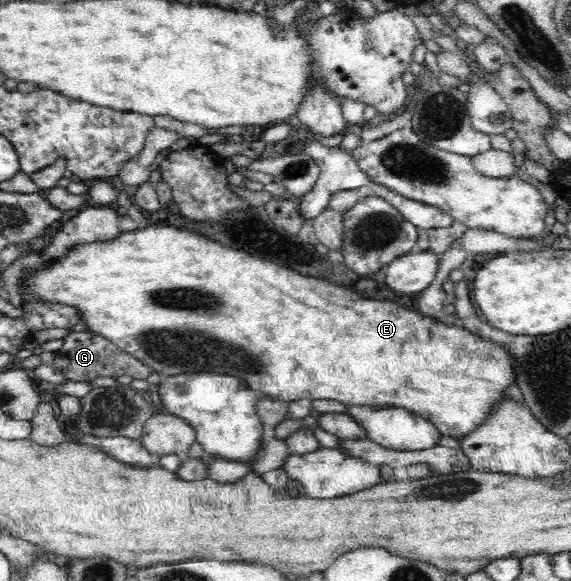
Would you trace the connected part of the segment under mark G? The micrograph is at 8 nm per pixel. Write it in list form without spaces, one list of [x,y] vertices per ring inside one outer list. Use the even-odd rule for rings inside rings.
[[[90,330],[70,332],[62,338],[62,346],[54,353],[51,366],[58,369],[70,381],[90,382],[96,377],[122,377],[131,375],[133,379],[146,379],[152,373],[152,368],[142,363],[132,354],[127,354],[109,339]]]

